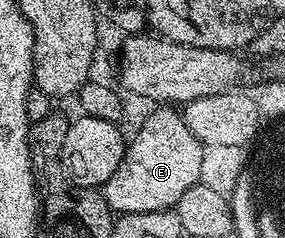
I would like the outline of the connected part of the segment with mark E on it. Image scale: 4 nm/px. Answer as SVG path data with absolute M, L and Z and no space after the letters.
M169 104L153 108L133 138L131 134L119 168L115 168L111 180L104 184L103 193L109 209L122 215L176 207L179 196L200 183L205 149L195 132L187 128L180 109Z

